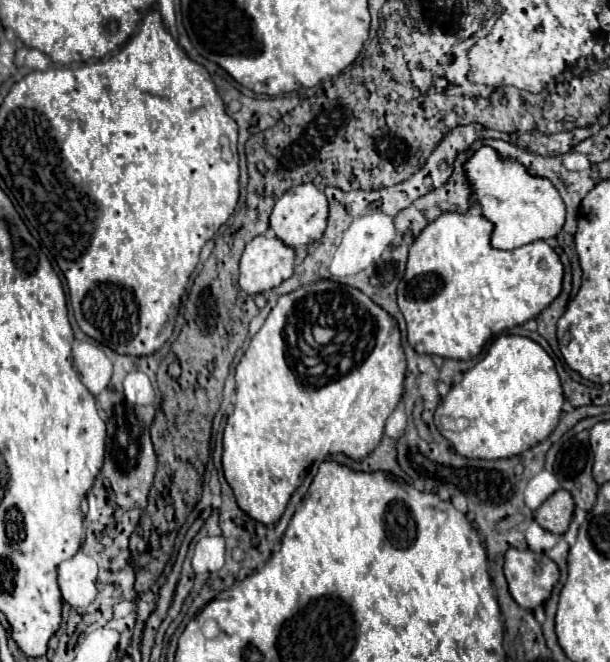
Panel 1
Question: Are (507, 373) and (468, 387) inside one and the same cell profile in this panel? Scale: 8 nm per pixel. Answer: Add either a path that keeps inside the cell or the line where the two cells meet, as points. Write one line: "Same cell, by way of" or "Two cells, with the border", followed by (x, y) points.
Same cell, by way of (486, 377)

